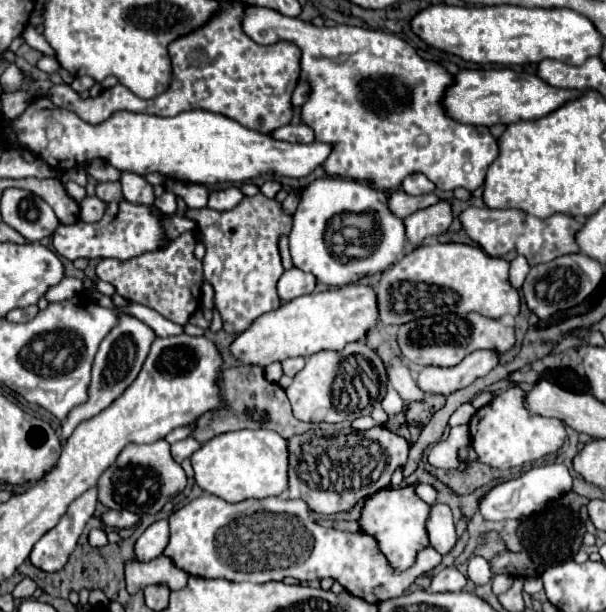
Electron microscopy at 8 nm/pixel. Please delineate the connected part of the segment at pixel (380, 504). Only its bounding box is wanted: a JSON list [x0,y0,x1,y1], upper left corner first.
[361,486,431,570]

